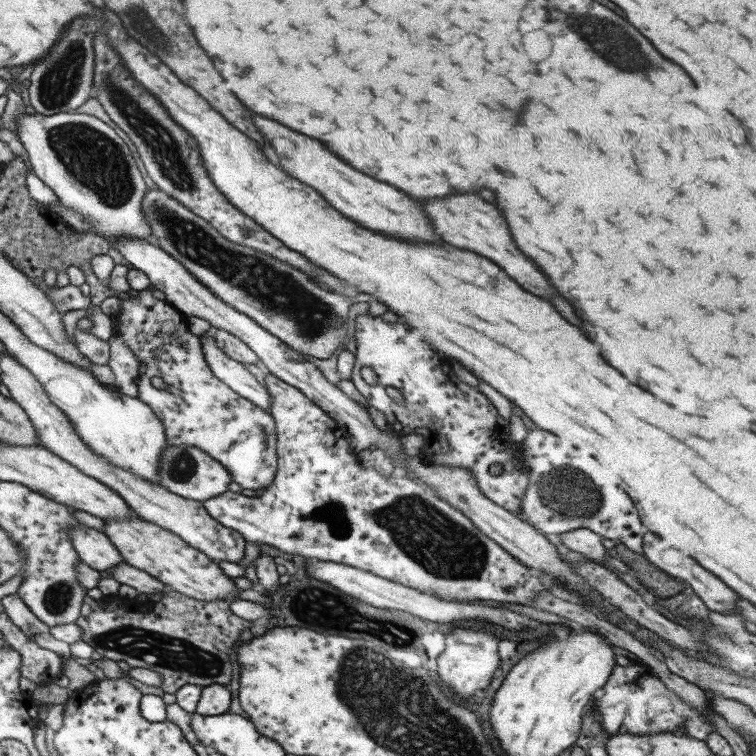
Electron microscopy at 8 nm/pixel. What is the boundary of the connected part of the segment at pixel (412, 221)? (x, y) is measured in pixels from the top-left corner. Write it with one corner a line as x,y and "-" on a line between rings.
251,112
251,122
265,138
265,148
263,148
265,154
269,154
269,158
283,172
287,172
291,178
311,186
313,190
317,190
323,196
323,200
327,200
335,210
339,210
353,222
361,224
363,228
381,232
385,236
393,236
393,238
403,238
403,240
411,240
411,242
439,242
439,236
435,236
431,232
431,224
425,218
425,214
403,192
353,170
351,166
347,166
343,160
339,160
337,156
327,152
317,140
313,140
309,136
301,136
301,134
297,134
273,120
261,118
253,112

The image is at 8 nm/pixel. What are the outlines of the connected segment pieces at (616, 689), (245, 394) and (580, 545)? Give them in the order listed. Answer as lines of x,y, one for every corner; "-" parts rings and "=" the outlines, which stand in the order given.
639,662
633,666
615,666
613,668
609,680
601,688
601,696
595,698
597,716
601,716
603,708
615,706
617,702
627,704
627,712
623,716
623,726
625,726
625,732
629,732
633,736
655,736
661,732
679,734
677,730
681,726
685,726
685,736
705,742
707,736
711,732
715,732
711,722
699,710
691,710
689,704
685,704
679,696
675,696
671,690
667,690
667,686
659,680
659,676
651,668
647,668
645,664
639,664
=
211,332
201,334
199,340
201,340
201,346
203,346
205,362
209,364
213,376
219,378
223,384
227,384
241,398
253,402
257,408
267,412
271,408
269,390
263,384
259,384
257,378
241,362
229,358
223,350
219,350
=
571,530
571,532
561,534
559,538
561,538
561,544
567,550
575,550
575,552
583,554
585,558
607,562
607,564
613,562
613,558
607,556
607,550
605,550
605,546
601,542
603,538
599,538
597,534
593,534
589,530

